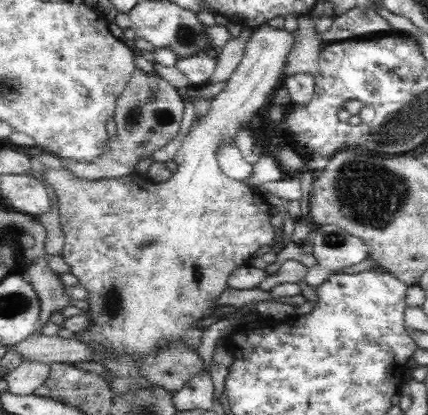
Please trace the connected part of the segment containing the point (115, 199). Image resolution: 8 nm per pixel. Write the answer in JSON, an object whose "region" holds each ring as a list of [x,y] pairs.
{"region":[[[264,23],[253,29],[252,36],[250,40],[248,40],[248,44],[246,44],[244,56],[238,63],[238,66],[234,67],[231,75],[225,80],[226,84],[224,84],[224,88],[220,90],[219,94],[211,98],[208,110],[203,115],[195,117],[190,126],[190,130],[188,130],[186,136],[180,140],[178,152],[176,152],[176,156],[172,158],[174,164],[176,164],[176,170],[171,172],[171,175],[164,182],[154,183],[150,180],[141,181],[140,178],[132,178],[132,176],[122,176],[120,178],[98,180],[96,182],[79,181],[77,178],[72,177],[69,172],[66,172],[66,169],[63,167],[48,168],[48,166],[45,165],[44,170],[38,172],[38,180],[44,180],[48,186],[51,186],[57,197],[60,225],[66,238],[61,256],[72,268],[70,274],[74,275],[74,277],[78,279],[79,284],[88,292],[86,301],[90,303],[90,312],[84,313],[88,313],[88,315],[92,317],[94,328],[92,328],[92,330],[86,330],[86,332],[82,332],[82,334],[76,334],[75,336],[81,338],[81,340],[86,343],[96,342],[103,344],[105,348],[109,348],[111,352],[115,352],[115,354],[121,356],[116,362],[98,362],[111,374],[111,380],[108,381],[110,381],[110,387],[112,387],[112,394],[121,393],[126,387],[137,386],[134,381],[130,380],[138,380],[138,378],[141,378],[135,371],[135,362],[138,361],[138,356],[148,354],[148,352],[154,350],[154,348],[162,346],[162,342],[164,342],[166,338],[186,337],[187,343],[192,343],[195,347],[199,347],[201,329],[194,329],[195,324],[198,320],[206,318],[207,314],[216,306],[216,298],[227,289],[226,282],[228,282],[228,278],[232,275],[232,272],[251,263],[251,261],[253,261],[253,255],[260,250],[260,248],[273,246],[276,230],[272,227],[272,224],[270,224],[270,208],[267,203],[264,202],[263,195],[256,191],[255,188],[248,186],[248,184],[231,179],[228,175],[224,174],[222,167],[220,167],[220,161],[218,161],[218,150],[220,150],[220,146],[235,144],[238,132],[244,130],[248,124],[255,124],[255,118],[271,104],[274,92],[282,86],[282,76],[283,70],[286,68],[286,60],[297,38],[298,29],[294,30],[294,32],[290,32],[290,30],[286,30],[284,26],[282,26],[282,28],[276,28],[274,25]]]}

